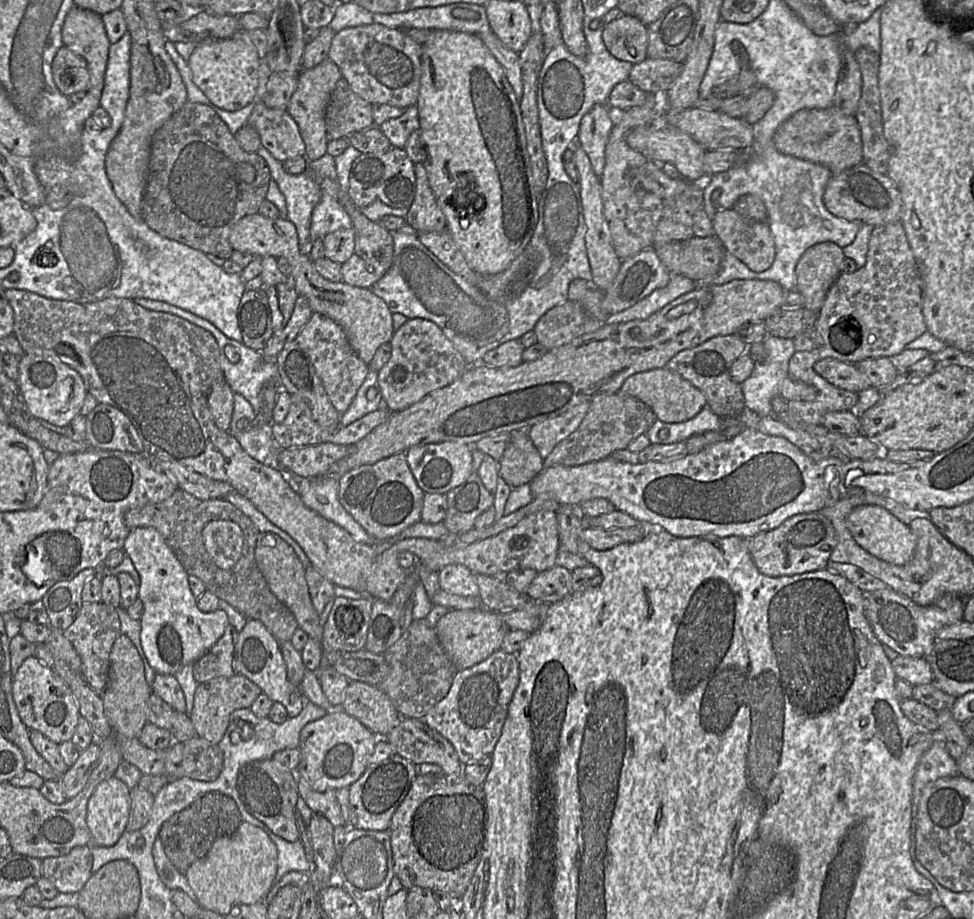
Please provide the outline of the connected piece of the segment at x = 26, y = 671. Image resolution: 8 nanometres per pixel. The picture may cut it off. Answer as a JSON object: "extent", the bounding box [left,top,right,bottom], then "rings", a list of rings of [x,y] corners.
{"extent":[12,656,79,744],"rings":[[[34,656],[26,658],[13,676],[12,694],[22,722],[57,744],[69,741],[78,724],[79,708],[65,681]]]}

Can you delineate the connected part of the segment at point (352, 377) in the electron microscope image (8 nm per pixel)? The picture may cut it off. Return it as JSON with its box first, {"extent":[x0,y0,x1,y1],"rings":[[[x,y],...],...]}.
{"extent":[295,313,368,414],"rings":[[[313,313],[295,341],[308,353],[333,407],[343,414],[363,383],[368,366],[352,349],[343,328],[331,318]]]}

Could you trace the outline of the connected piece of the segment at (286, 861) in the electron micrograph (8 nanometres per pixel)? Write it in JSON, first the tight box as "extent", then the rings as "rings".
{"extent":[241,810,311,880],"rings":[[[241,810],[243,822],[250,823],[264,830],[278,851],[276,880],[280,880],[290,871],[310,872],[311,865],[307,860],[301,841],[289,842],[275,835],[263,822],[246,810]]]}

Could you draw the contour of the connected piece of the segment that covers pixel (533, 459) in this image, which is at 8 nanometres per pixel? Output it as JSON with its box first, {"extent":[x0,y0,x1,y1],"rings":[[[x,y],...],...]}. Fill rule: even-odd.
{"extent":[499,429,544,489],"rings":[[[528,429],[510,432],[510,440],[499,460],[499,476],[513,489],[530,482],[544,470],[544,459],[528,435]]]}

